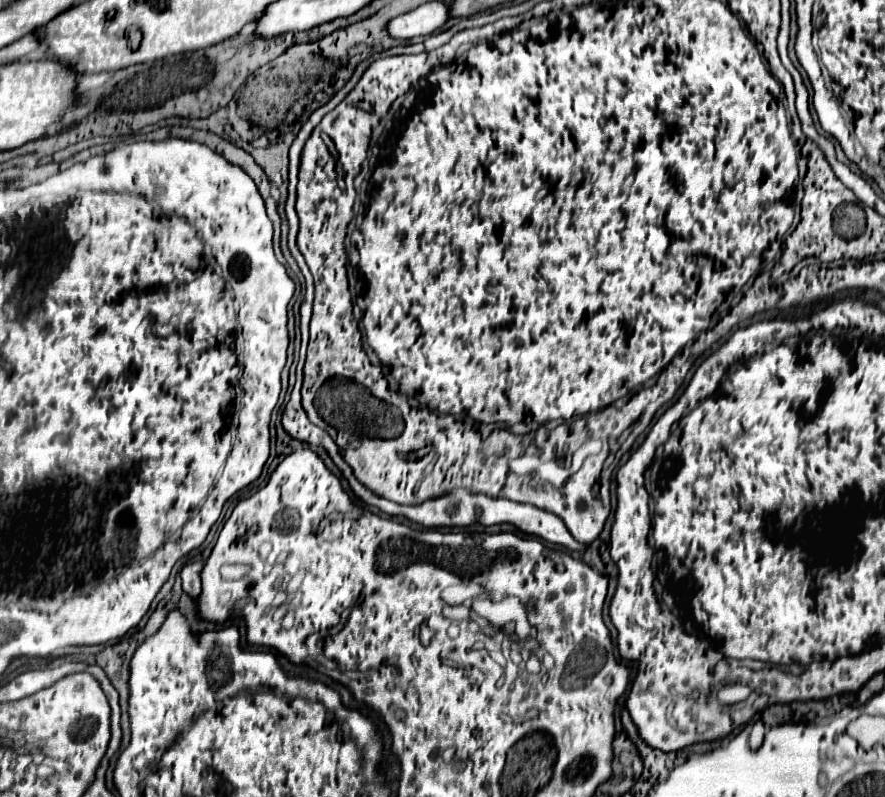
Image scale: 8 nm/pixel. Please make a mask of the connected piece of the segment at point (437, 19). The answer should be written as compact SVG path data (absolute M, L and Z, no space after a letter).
M431 1L425 5L419 5L417 9L403 13L389 21L387 33L393 39L415 39L415 37L427 37L429 33L437 31L447 21L447 3Z

